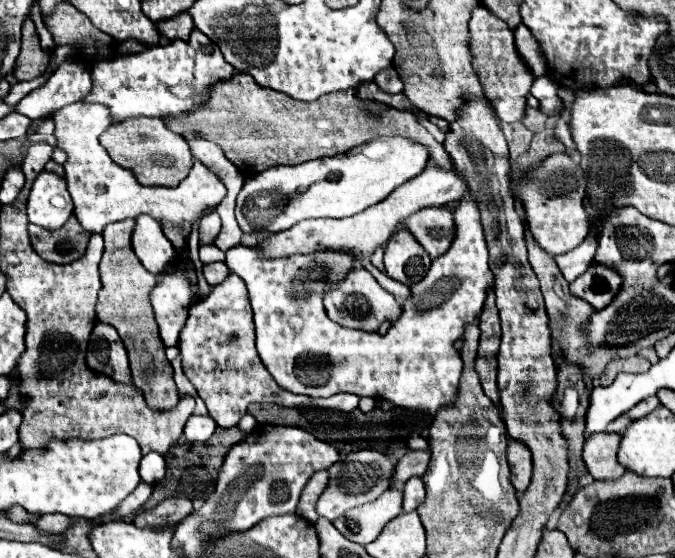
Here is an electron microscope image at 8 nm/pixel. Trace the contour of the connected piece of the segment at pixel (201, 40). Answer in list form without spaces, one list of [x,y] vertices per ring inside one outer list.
[[[194,30],[190,40],[174,40],[158,44],[134,56],[114,56],[92,64],[94,88],[84,102],[100,102],[110,108],[114,122],[138,116],[180,116],[200,108],[208,90],[224,80],[230,80],[236,70],[226,64],[220,48],[202,32]]]

